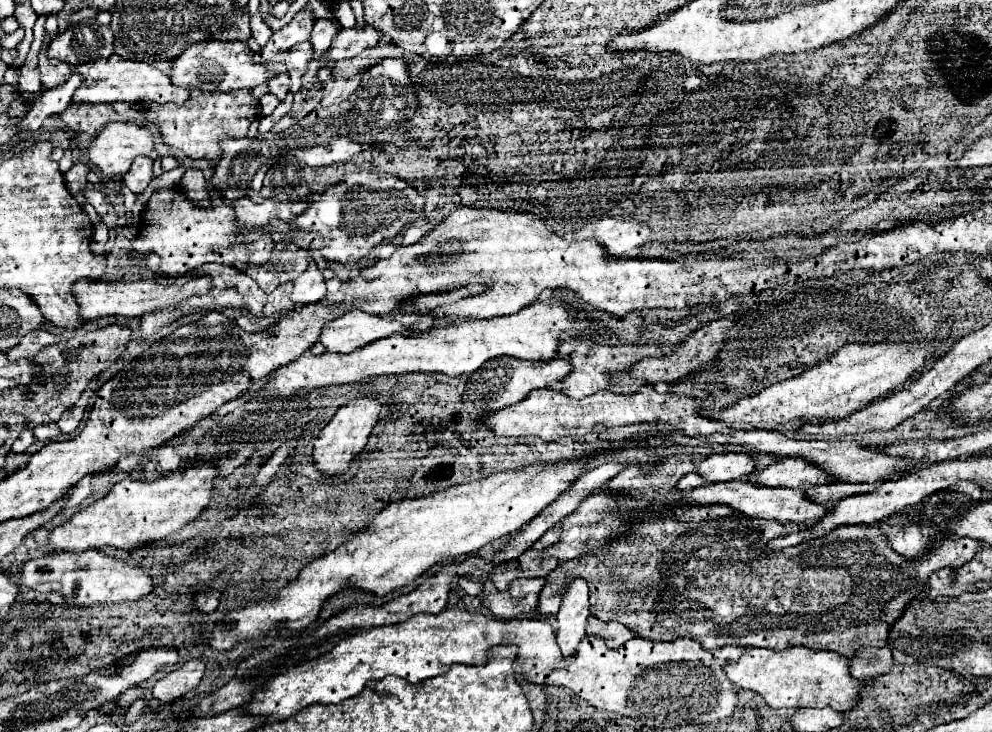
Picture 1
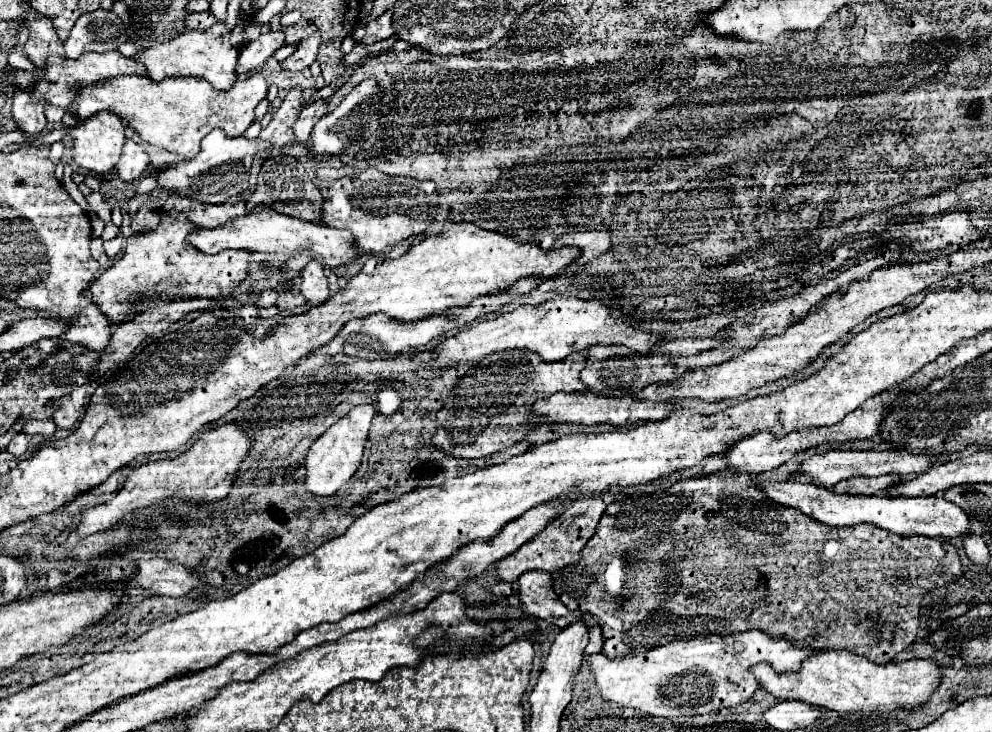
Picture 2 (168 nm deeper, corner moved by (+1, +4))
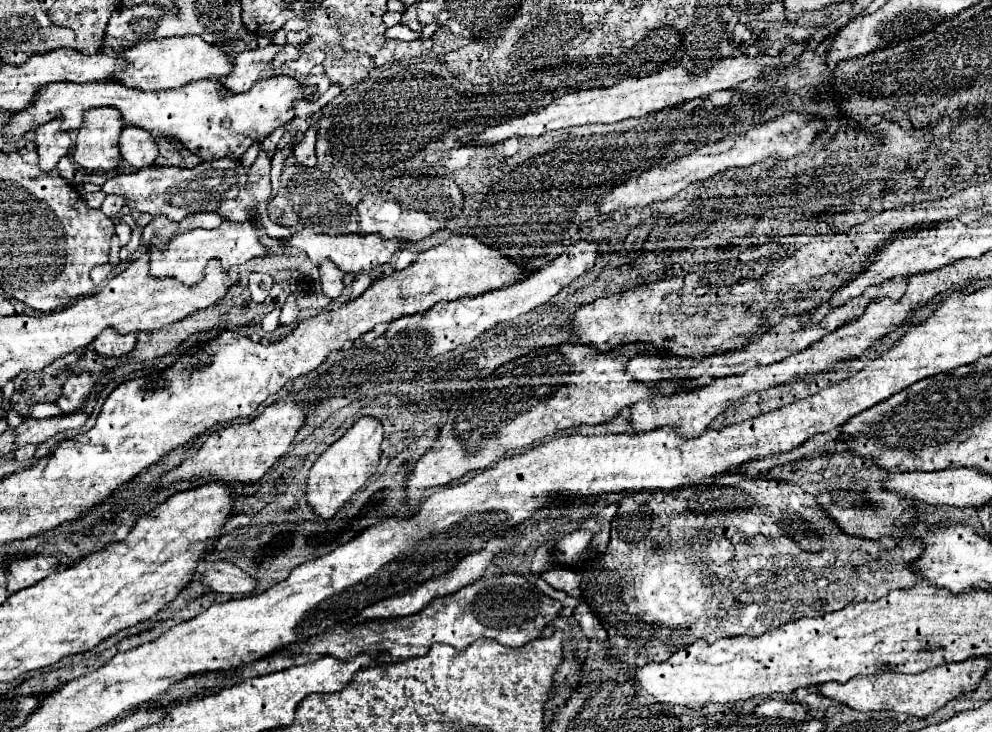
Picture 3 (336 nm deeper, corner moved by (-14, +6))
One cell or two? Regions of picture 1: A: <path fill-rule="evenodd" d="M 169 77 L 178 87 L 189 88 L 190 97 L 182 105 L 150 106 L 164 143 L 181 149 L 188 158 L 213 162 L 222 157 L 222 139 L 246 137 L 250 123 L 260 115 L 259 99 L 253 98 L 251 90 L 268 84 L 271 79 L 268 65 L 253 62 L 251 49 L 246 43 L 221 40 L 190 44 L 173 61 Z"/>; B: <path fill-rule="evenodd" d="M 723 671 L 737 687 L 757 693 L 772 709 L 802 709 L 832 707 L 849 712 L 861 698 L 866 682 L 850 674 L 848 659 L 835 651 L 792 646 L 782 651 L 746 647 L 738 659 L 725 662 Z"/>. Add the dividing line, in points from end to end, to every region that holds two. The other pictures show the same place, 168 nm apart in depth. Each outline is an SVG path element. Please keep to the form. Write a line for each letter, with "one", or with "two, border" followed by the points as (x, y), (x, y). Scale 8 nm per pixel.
A: two, border (189, 88), (200, 88), (209, 92), (218, 89), (222, 91), (239, 88), (251, 89)
B: one

